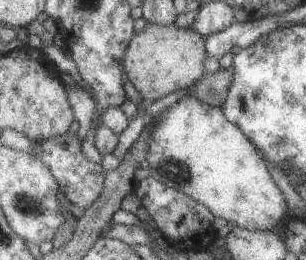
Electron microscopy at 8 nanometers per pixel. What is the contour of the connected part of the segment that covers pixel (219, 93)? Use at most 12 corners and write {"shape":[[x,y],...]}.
{"shape":[[233,65],[206,74],[189,92],[222,108],[232,85]]}

